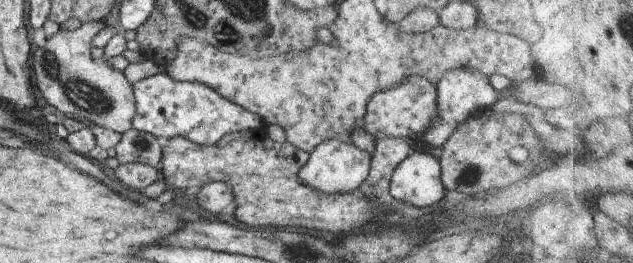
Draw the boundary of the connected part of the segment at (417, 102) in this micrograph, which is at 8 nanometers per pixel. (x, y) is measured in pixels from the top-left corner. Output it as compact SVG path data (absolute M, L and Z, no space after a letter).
M407 77L398 85L392 84L374 93L365 104L365 132L375 139L413 138L420 137L436 116L436 89L435 85L422 77Z

